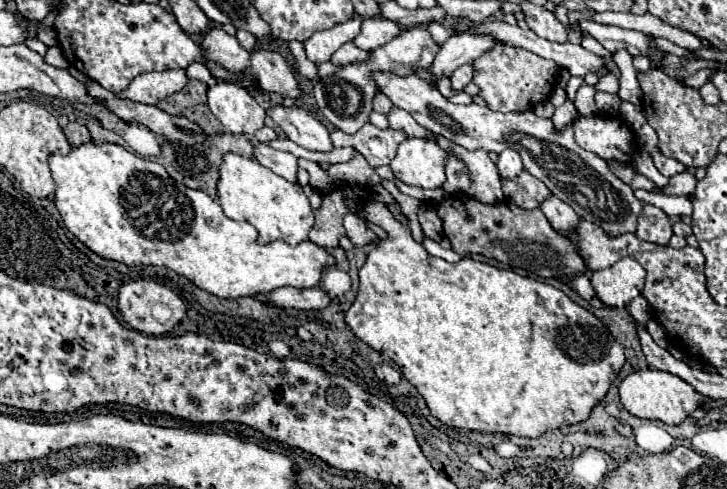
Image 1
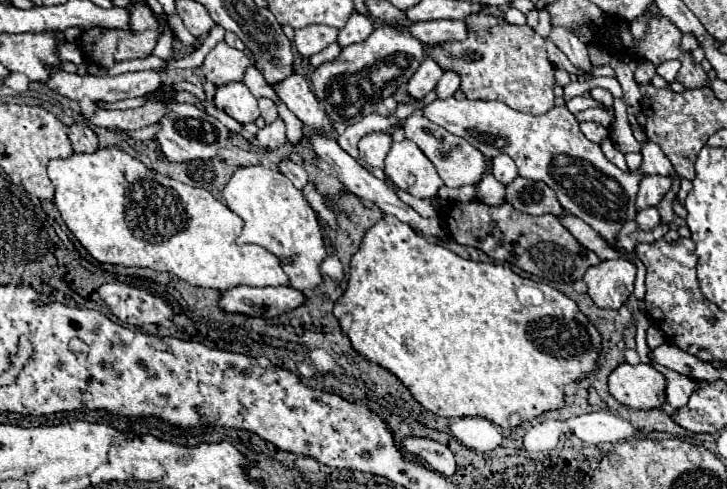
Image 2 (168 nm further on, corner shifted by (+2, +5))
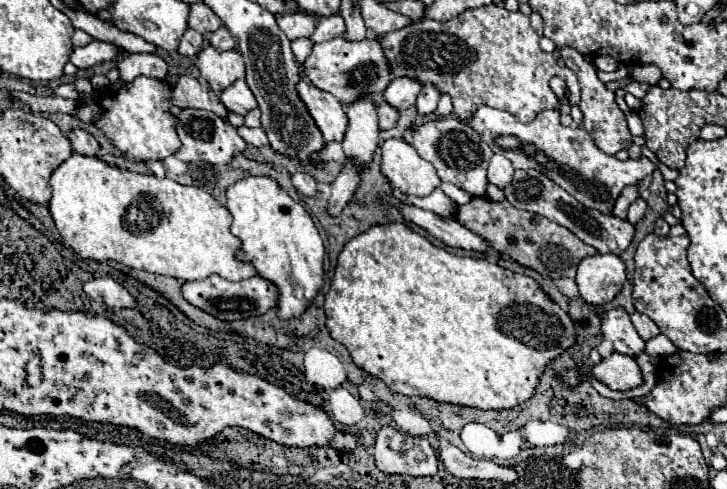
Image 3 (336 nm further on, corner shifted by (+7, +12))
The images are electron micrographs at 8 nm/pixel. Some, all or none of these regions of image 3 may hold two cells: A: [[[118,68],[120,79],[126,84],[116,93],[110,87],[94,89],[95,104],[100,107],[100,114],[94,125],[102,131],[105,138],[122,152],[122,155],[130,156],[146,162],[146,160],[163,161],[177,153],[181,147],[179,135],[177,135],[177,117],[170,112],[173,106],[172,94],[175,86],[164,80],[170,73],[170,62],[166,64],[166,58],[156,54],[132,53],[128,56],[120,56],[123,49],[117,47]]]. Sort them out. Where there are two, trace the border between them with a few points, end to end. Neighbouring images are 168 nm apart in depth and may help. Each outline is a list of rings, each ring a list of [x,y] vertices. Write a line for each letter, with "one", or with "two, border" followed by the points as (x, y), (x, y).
A: two, border (163, 80), (148, 75), (137, 75), (126, 82)

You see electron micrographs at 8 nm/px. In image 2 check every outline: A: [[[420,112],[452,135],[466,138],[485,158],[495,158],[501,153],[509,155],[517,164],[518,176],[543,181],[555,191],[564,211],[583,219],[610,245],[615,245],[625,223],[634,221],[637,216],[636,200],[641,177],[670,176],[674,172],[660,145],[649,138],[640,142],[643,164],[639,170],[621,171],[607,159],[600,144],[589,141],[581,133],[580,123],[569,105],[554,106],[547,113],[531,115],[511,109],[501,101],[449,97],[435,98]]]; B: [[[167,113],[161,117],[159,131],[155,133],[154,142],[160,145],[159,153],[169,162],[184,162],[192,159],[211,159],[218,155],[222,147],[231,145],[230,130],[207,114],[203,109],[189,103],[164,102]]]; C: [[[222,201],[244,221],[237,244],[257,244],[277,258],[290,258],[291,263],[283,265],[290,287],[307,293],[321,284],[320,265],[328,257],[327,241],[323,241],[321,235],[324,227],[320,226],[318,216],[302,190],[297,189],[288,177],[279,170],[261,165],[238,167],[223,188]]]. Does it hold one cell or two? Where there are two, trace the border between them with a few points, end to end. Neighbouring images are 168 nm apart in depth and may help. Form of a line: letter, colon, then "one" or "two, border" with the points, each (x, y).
A: one
B: one
C: one

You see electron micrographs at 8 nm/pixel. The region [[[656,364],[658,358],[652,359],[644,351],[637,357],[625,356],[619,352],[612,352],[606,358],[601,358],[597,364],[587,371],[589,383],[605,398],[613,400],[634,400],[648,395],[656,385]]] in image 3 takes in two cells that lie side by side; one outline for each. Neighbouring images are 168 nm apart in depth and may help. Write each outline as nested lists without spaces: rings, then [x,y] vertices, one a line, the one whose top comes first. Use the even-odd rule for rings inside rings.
[[[644,351],[634,358],[642,372],[643,383],[641,386],[622,392],[618,390],[610,390],[605,384],[588,376],[589,383],[592,384],[592,387],[595,388],[595,390],[597,390],[598,394],[613,400],[634,400],[637,397],[639,398],[640,396],[648,395],[650,390],[656,385],[656,364],[658,364],[658,358],[652,359],[651,356]]]
[[[612,352],[606,358],[601,358],[587,374],[614,391],[624,392],[643,383],[642,372],[635,358],[619,352]]]

